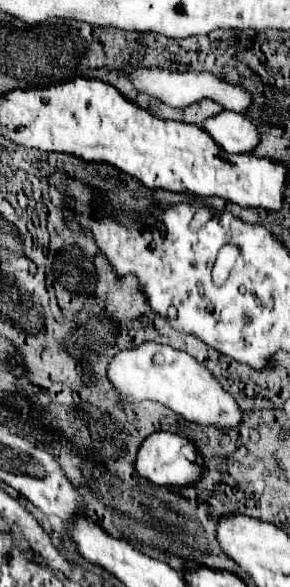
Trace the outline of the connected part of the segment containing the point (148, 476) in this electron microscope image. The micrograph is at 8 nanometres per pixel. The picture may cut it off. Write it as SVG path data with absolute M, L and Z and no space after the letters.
M163 430L153 432L151 436L147 436L143 440L143 444L137 450L137 458L135 458L135 464L133 464L135 476L145 478L151 484L173 484L173 486L193 484L199 478L201 468L195 462L191 462L189 458L183 456L181 450L187 442L189 440L185 436L179 436L179 434L173 434L173 432L163 432Z

